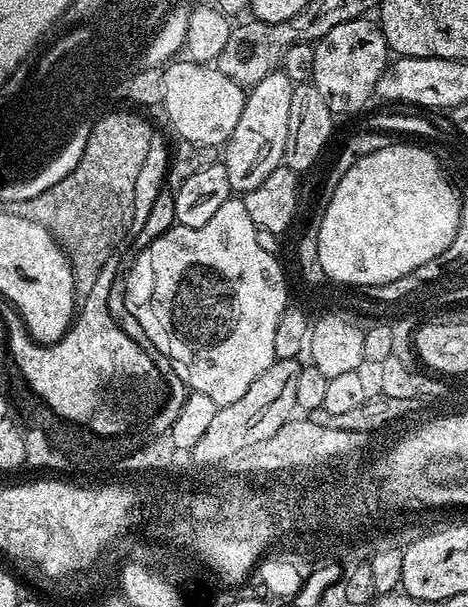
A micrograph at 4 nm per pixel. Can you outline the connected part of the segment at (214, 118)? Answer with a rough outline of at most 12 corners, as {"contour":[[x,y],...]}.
{"contour":[[212,65],[160,71],[180,141],[224,147],[247,93]]}

